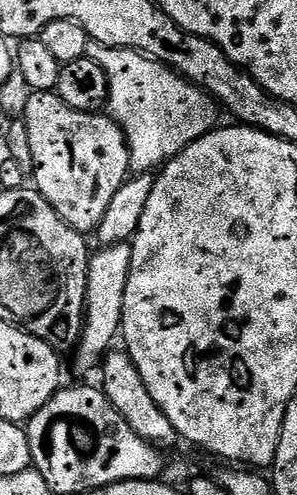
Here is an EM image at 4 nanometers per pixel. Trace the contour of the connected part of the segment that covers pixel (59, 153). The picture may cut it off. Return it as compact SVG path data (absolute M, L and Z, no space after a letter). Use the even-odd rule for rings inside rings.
M48 90L31 93L30 99L28 100L28 108L24 115L24 121L28 128L28 144L32 144L32 160L34 161L32 177L34 177L35 183L33 182L33 185L36 187L38 193L44 196L44 200L48 200L48 204L52 204L54 211L73 230L79 230L83 236L89 235L89 230L90 233L97 231L100 220L104 220L104 212L108 212L108 204L112 204L112 196L116 196L116 192L120 192L120 188L124 185L128 175L131 173L130 149L126 143L124 132L114 123L113 118L107 116L105 113L89 114L88 112L76 112L76 108L68 108L68 104L64 104L64 100L60 100L58 93Z

